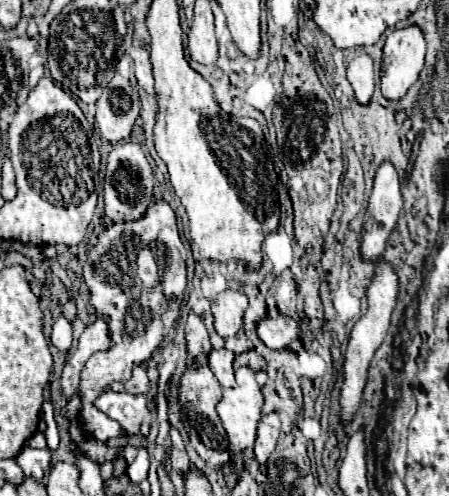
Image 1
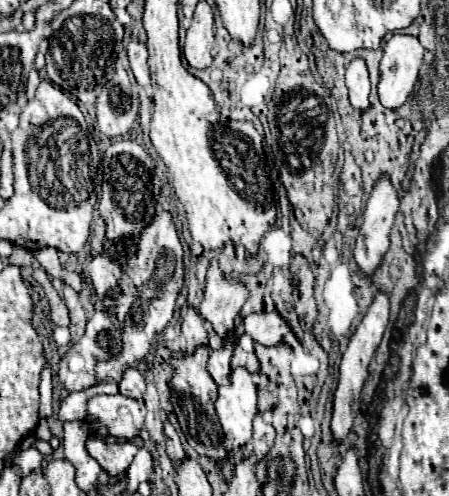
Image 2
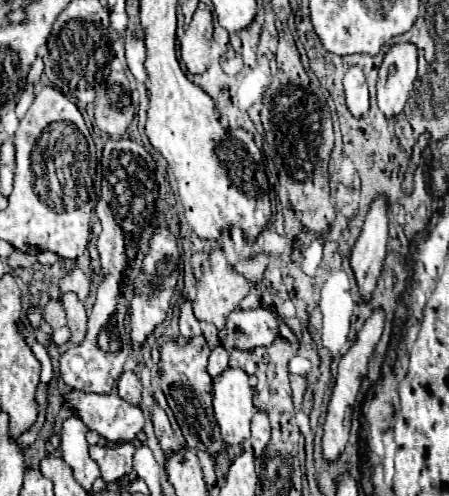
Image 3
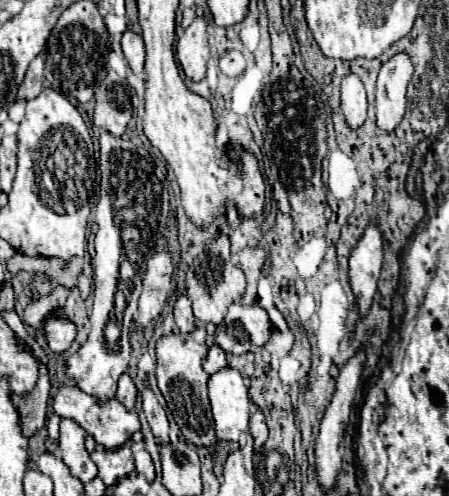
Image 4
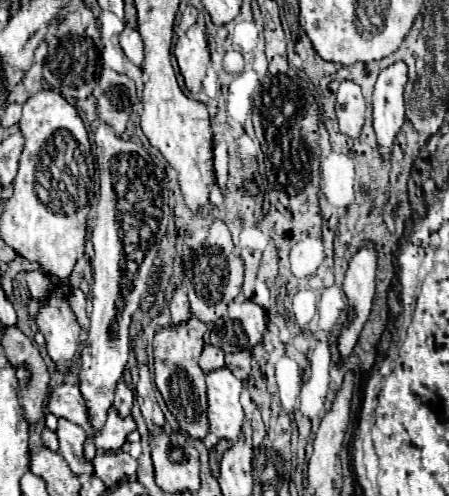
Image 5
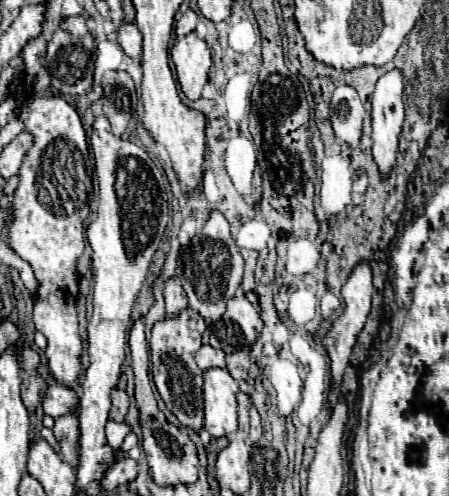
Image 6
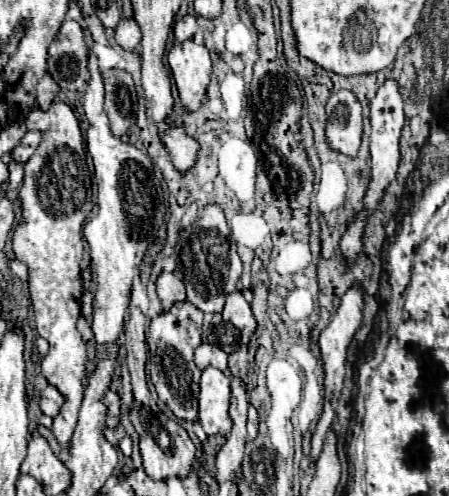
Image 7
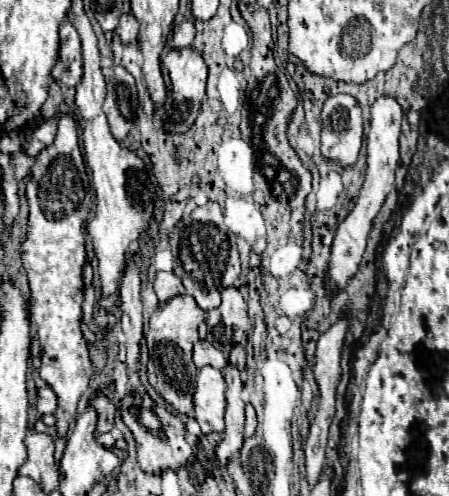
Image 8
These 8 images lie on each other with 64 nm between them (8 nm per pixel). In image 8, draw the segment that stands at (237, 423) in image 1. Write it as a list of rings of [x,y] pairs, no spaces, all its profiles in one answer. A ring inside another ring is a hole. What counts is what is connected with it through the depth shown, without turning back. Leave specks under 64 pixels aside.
[[[204,366],[196,378],[194,394],[194,418],[198,420],[204,434],[224,430],[224,410],[226,410],[226,382],[220,370]]]

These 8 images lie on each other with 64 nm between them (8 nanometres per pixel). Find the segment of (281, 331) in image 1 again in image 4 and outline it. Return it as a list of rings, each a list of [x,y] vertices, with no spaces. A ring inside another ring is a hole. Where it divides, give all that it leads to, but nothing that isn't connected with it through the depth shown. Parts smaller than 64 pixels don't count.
[[[240,302],[232,304],[224,318],[224,326],[216,328],[214,342],[232,354],[250,352],[256,346],[264,346],[270,338],[272,322],[268,312],[258,304],[242,306]]]

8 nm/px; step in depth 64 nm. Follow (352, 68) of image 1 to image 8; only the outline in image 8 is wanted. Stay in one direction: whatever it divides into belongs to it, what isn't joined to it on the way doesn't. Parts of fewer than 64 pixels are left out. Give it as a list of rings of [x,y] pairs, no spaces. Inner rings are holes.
[[[334,94],[322,108],[322,154],[352,166],[362,144],[362,110],[350,94]]]

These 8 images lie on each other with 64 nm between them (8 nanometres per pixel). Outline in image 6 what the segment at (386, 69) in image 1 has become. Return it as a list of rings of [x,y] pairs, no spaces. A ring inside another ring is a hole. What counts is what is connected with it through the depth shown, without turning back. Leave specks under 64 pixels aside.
[[[394,68],[380,76],[376,82],[376,90],[372,96],[372,152],[374,160],[380,168],[382,174],[390,174],[394,164],[396,164],[396,148],[398,148],[398,136],[402,132],[402,122],[404,122],[404,102],[402,102],[402,88],[404,88],[404,76],[400,68]]]

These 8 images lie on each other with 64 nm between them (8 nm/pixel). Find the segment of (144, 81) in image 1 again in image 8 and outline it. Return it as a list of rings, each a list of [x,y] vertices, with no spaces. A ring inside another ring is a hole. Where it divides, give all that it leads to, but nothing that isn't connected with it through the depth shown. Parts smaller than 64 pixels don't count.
[[[124,14],[122,18],[120,18],[120,24],[118,24],[118,28],[116,28],[116,34],[118,34],[118,38],[120,38],[120,42],[122,44],[132,44],[132,42],[136,42],[136,38],[138,38],[138,20],[132,16],[132,14]]]

